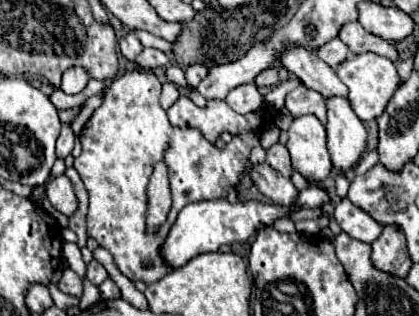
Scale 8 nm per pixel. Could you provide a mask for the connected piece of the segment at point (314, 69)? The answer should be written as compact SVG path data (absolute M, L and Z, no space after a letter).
M302 46L286 48L280 54L278 62L296 78L300 78L306 88L312 88L324 96L348 94L348 88L338 80L336 72L326 62L322 62L320 58L316 58L312 52L308 52Z

